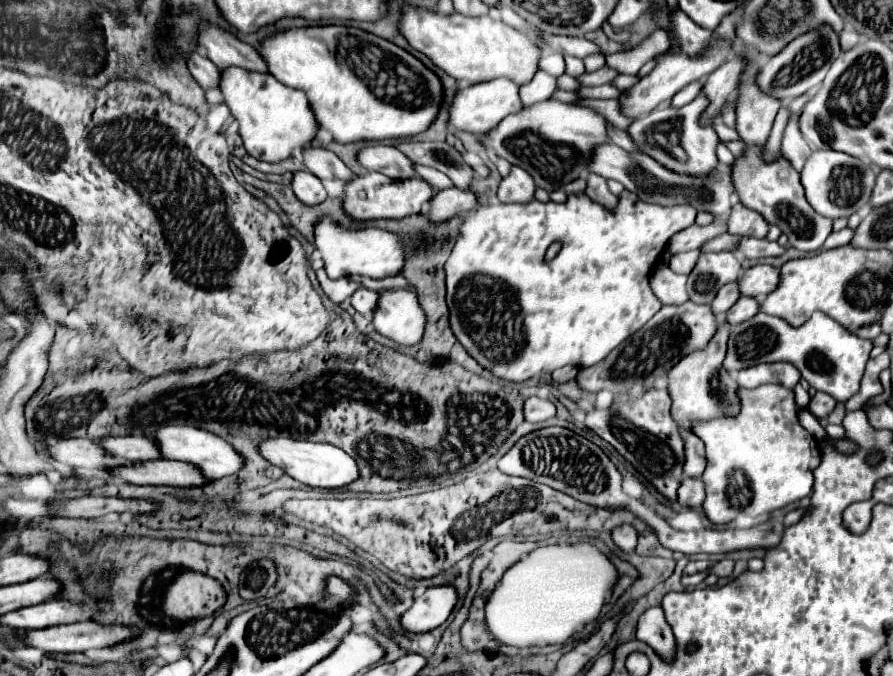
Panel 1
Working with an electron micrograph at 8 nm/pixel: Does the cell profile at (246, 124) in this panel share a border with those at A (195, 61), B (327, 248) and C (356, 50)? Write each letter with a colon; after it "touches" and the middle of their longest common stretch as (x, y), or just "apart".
A: touches (220, 79)
B: apart
C: touches (303, 92)

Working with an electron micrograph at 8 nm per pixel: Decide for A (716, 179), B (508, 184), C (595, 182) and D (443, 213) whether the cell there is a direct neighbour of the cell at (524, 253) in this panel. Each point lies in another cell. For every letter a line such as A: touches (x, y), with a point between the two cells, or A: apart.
A: touches (659, 204)
B: touches (514, 202)
C: touches (599, 202)
D: touches (470, 211)

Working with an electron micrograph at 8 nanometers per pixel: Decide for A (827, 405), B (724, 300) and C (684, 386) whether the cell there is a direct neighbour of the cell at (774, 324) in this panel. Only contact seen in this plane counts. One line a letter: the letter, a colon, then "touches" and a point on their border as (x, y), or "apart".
A: touches (829, 395)
B: apart
C: touches (725, 353)

